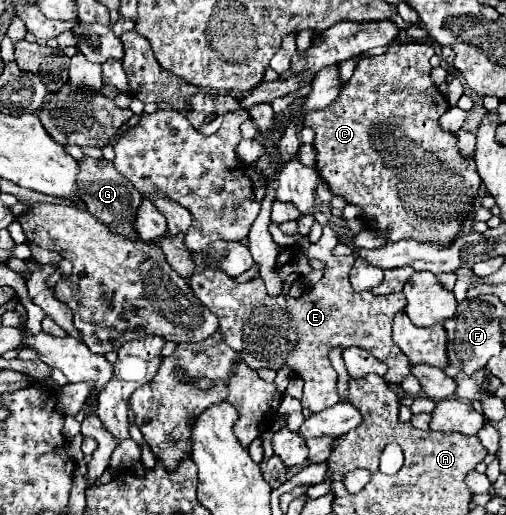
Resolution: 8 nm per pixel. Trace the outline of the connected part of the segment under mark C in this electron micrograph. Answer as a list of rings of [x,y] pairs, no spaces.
[[[391,44],[385,54],[363,58],[355,66],[351,80],[341,88],[335,102],[303,118],[303,124],[315,130],[317,174],[331,186],[335,196],[341,196],[347,204],[361,210],[359,218],[367,228],[385,232],[387,244],[395,240],[419,240],[421,244],[439,244],[445,248],[461,236],[481,188],[475,160],[463,156],[457,146],[457,136],[439,126],[439,118],[447,112],[449,102],[429,78],[429,58],[433,54],[431,44]]]

